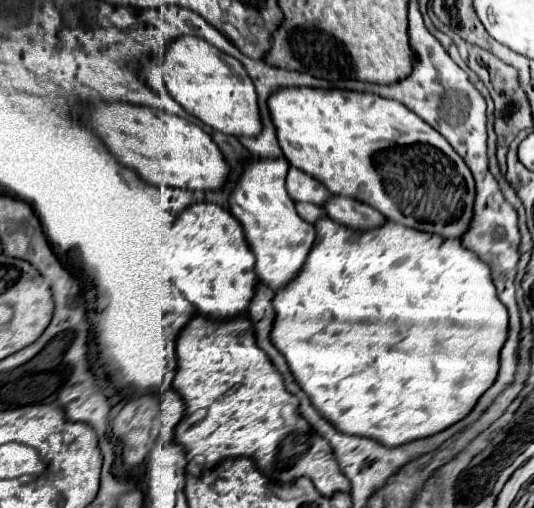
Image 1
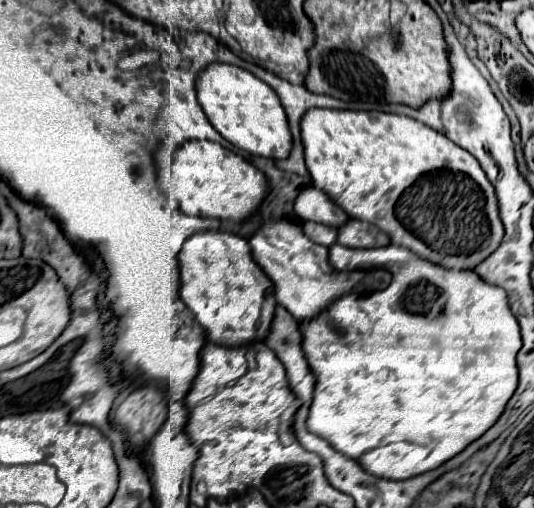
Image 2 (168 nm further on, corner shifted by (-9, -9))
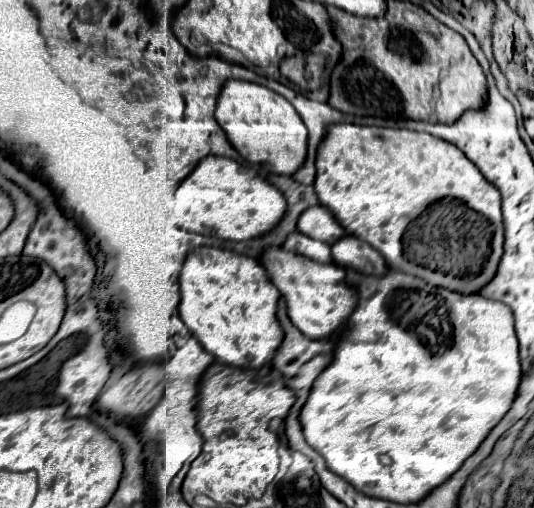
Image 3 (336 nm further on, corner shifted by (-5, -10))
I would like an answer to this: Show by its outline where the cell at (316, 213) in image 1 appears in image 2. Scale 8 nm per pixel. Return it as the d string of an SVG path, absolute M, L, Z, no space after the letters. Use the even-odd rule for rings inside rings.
M304 221L304 233L306 233L306 237L310 237L314 243L324 245L324 247L334 245L334 243L336 243L336 237L338 237L338 229L336 229L336 227L320 225L320 223L314 223L314 221Z

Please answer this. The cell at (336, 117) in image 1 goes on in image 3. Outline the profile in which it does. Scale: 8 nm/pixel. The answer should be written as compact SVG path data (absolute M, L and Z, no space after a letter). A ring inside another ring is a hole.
M334 124L328 128L322 146L318 148L316 158L316 194L324 208L332 212L338 224L346 230L346 234L356 236L368 242L374 250L382 254L388 268L412 274L416 278L426 280L436 288L446 288L458 294L478 294L496 274L498 262L504 254L504 226L502 226L502 212L500 212L500 192L492 186L480 170L454 146L440 138L434 138L426 132L412 132L412 130L396 130L396 128L376 128L376 126L354 126L354 124Z

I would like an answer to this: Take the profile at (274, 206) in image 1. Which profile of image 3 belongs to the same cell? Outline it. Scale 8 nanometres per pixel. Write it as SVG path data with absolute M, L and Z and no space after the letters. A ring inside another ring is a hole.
M272 248L264 254L264 268L270 282L280 290L286 300L288 316L308 338L320 340L334 334L344 326L348 316L358 304L358 292L346 282L346 270L336 264L310 262L298 254L290 254L282 248Z

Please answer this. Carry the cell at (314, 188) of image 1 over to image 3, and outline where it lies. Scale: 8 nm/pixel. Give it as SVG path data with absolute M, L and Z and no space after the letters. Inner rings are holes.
M312 206L304 210L298 220L298 232L306 234L308 238L326 242L330 246L346 236L342 226L334 222L334 216L324 206Z

